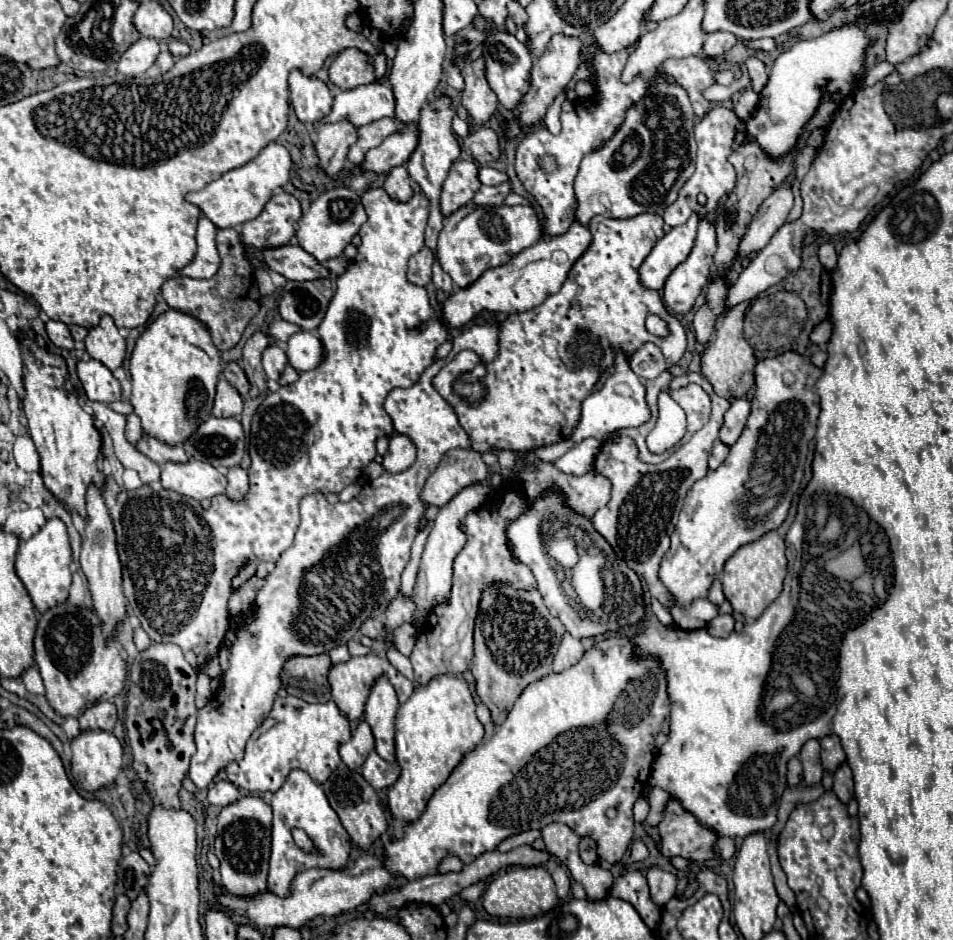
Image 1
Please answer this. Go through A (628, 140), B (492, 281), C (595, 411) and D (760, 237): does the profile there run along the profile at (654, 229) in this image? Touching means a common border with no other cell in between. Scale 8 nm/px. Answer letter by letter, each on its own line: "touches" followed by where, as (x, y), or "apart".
A: touches (623, 218)
B: touches (564, 280)
C: touches (578, 414)
D: apart

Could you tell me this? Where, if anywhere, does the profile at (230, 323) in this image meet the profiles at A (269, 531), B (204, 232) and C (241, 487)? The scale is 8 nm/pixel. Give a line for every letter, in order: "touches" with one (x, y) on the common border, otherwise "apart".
A: apart
B: touches (217, 269)
C: apart

